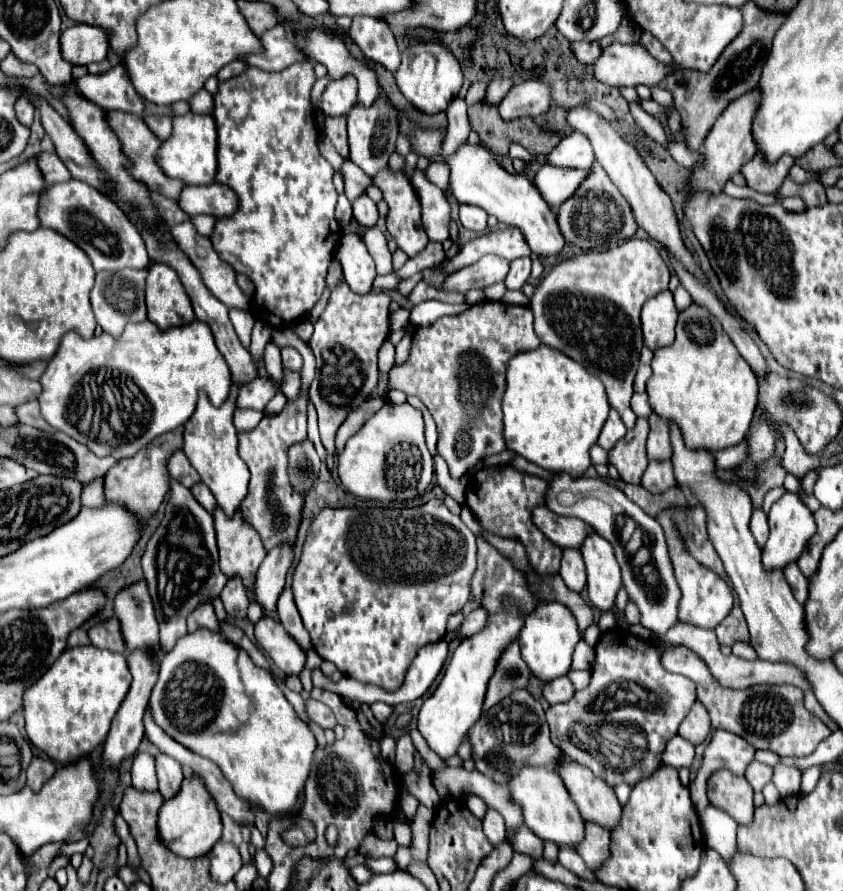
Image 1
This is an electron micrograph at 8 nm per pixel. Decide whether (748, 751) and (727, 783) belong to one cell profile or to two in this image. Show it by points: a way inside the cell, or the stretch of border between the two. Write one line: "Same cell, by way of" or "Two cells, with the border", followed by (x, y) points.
Two cells, with the border (710, 805), (708, 792), (706, 792), (706, 782), (708, 782), (708, 778), (714, 772), (726, 769), (731, 770), (734, 774), (744, 775)

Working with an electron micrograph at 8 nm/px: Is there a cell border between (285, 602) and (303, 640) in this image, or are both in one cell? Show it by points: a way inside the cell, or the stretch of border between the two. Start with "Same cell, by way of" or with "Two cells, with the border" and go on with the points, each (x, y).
Same cell, by way of (288, 622)

